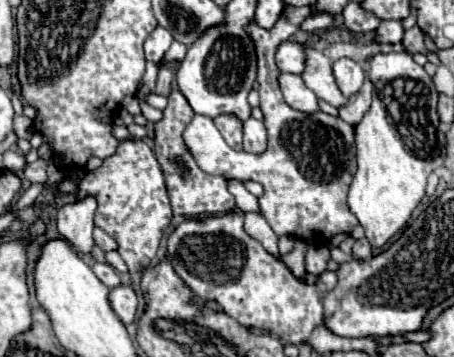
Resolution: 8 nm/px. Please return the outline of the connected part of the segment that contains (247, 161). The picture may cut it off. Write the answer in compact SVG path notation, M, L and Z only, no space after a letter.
M286 6L284 14L278 18L278 22L274 24L274 28L264 30L260 28L256 22L250 22L246 26L248 34L252 36L254 44L256 44L256 54L258 54L258 84L260 84L260 108L264 112L264 124L268 130L268 148L264 154L248 154L244 150L234 150L230 148L222 134L218 132L218 128L214 126L214 122L208 116L194 116L194 120L186 126L184 130L184 140L190 148L190 152L194 154L198 166L208 172L208 174L220 174L226 178L234 178L234 180L254 180L260 182L264 186L264 196L260 198L260 210L262 216L270 222L270 228L280 236L292 236L292 238L302 238L312 246L326 246L330 244L330 238L342 232L352 232L354 226L358 224L358 220L354 218L354 214L350 212L348 204L346 204L346 194L350 188L350 182L356 174L356 146L354 146L354 126L348 122L342 122L342 118L334 118L328 116L324 112L316 112L316 114L304 114L298 112L294 108L290 108L280 92L278 86L278 66L274 60L276 48L288 40L298 26L314 12L314 6Z

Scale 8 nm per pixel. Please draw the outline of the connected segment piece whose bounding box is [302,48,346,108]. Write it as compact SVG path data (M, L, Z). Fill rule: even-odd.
M306 48L306 68L302 72L304 84L320 98L326 100L328 104L340 108L346 104L346 96L336 86L336 80L332 76L332 60L314 48Z

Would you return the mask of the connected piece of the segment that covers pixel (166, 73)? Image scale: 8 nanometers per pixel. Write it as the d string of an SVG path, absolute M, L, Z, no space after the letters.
M162 62L162 64L160 64L160 74L158 74L158 82L156 82L154 94L158 94L158 96L168 96L168 94L170 94L170 84L172 84L172 70L168 68L166 62Z

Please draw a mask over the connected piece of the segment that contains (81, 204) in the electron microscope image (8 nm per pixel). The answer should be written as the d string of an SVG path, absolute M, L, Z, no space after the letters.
M94 196L80 198L76 202L64 204L58 210L58 232L64 240L68 240L78 252L88 254L92 252L92 228L94 228L94 214L98 202Z

